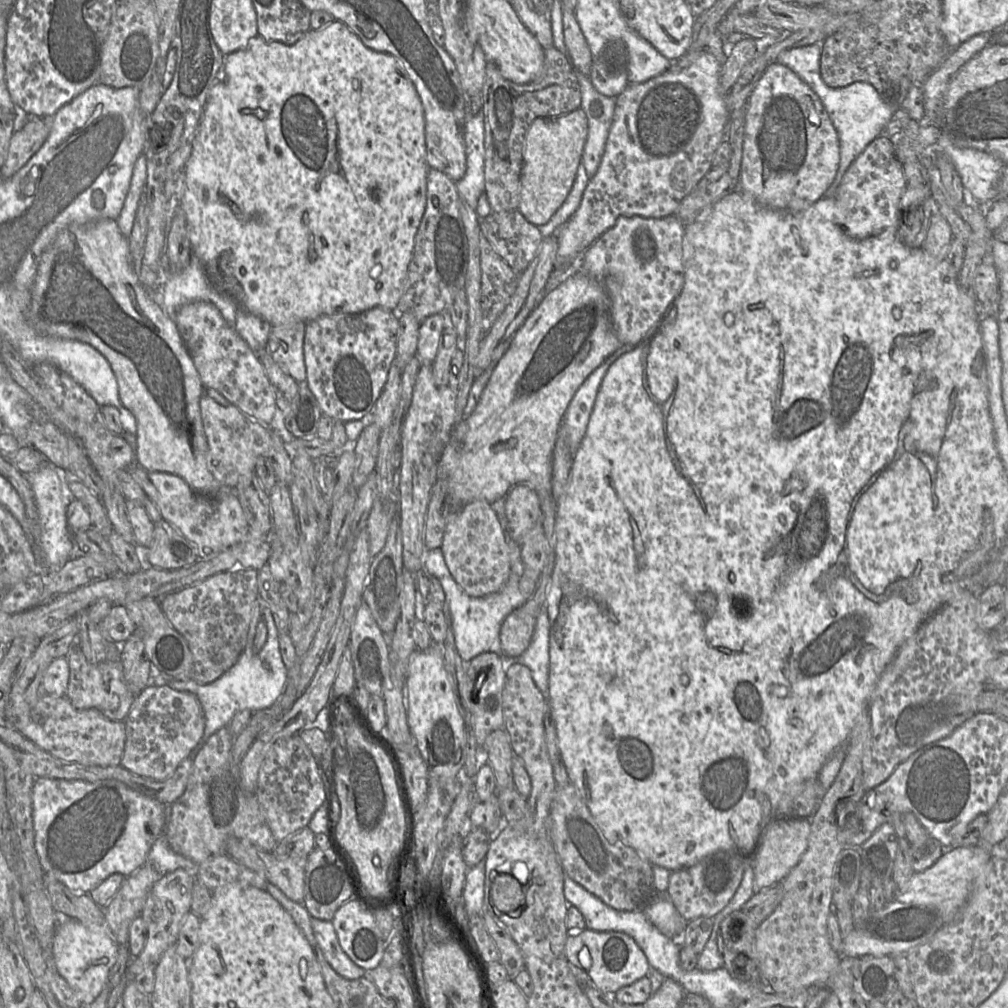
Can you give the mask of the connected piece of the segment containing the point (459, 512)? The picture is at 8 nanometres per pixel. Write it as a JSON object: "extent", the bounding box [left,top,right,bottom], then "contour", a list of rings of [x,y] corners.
{"extent":[440,501,511,597],"contour":[[[473,501],[449,510],[440,550],[451,576],[471,597],[483,597],[500,591],[511,571],[509,546],[508,537],[491,504]]]}

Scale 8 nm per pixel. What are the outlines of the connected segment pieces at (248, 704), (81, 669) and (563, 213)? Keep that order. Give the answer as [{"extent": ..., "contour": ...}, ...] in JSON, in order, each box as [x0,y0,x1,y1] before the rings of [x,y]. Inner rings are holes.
[{"extent":[166,602,287,760],"contour":[[[260,602],[252,610],[246,645],[237,662],[228,671],[209,684],[198,684],[194,680],[179,681],[173,678],[166,685],[176,691],[194,694],[198,698],[204,712],[204,733],[198,744],[191,750],[189,758],[193,760],[209,737],[220,728],[227,726],[237,712],[245,709],[249,709],[253,713],[261,711],[273,706],[280,698],[287,683],[287,668],[280,654],[278,638],[279,633],[272,613],[265,604]],[[260,619],[266,623],[267,638],[261,650],[256,653],[253,649],[253,643]]]},{"extent":[66,643,138,721],"contour":[[[77,643],[71,647],[66,659],[69,665],[66,697],[71,704],[77,709],[96,709],[113,721],[124,721],[138,694],[128,688],[121,660],[89,663]]]},{"extent":[537,161,589,238],"contour":[[[581,161],[577,169],[572,189],[562,206],[545,225],[537,226],[544,238],[553,235],[556,236],[556,232],[559,228],[562,227],[574,214],[581,203],[583,193],[589,180],[585,167]]]}]

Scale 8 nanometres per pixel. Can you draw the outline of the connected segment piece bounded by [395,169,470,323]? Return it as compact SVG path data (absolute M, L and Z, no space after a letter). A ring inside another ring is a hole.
M429 169L426 177L426 206L415 237L414 252L408 266L405 286L399 299L396 312L412 312L421 323L434 314L445 314L453 303L456 293L465 290L469 245L459 211L459 195L454 181L437 169Z

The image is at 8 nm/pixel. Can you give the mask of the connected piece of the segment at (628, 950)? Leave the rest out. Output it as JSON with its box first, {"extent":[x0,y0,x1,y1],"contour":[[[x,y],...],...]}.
{"extent":[565,931,650,994],"contour":[[[571,931],[565,943],[565,955],[569,963],[584,970],[594,987],[607,994],[615,994],[623,987],[648,975],[650,965],[636,942],[621,932]]]}

